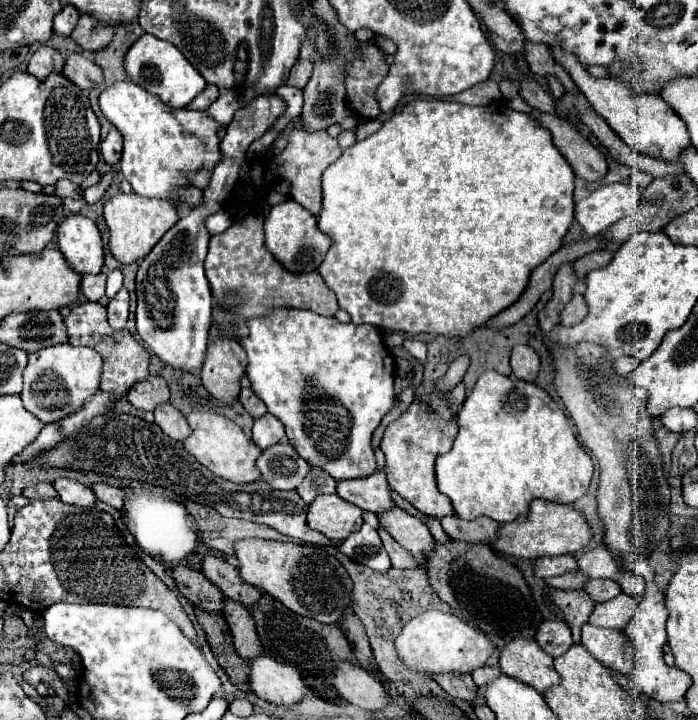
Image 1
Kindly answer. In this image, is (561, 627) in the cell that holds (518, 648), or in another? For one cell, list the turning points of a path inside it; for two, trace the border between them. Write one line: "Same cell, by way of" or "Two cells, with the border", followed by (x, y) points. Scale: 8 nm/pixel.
Two cells, with the border (535, 638), (535, 641), (541, 646), (541, 649), (544, 649), (545, 653), (548, 653), (549, 655), (551, 655), (551, 657), (554, 658)

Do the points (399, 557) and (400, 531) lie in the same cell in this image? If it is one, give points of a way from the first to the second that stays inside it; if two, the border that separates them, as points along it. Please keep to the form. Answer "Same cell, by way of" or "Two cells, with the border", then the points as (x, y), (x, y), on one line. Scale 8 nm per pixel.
Two cells, with the border (380, 524), (385, 526), (389, 535), (401, 547), (409, 551), (414, 557), (414, 562), (418, 564), (418, 568)

